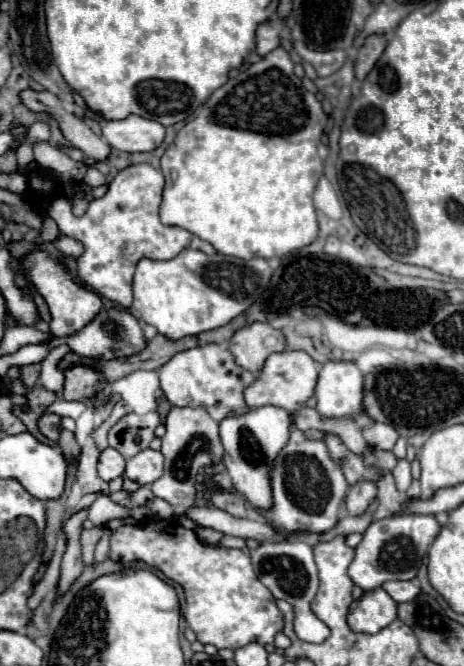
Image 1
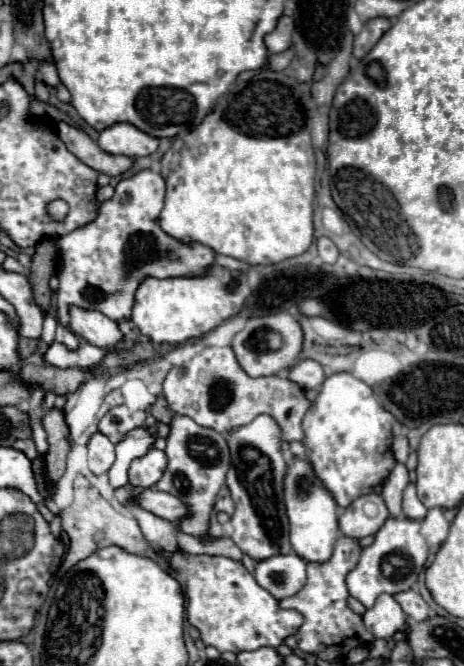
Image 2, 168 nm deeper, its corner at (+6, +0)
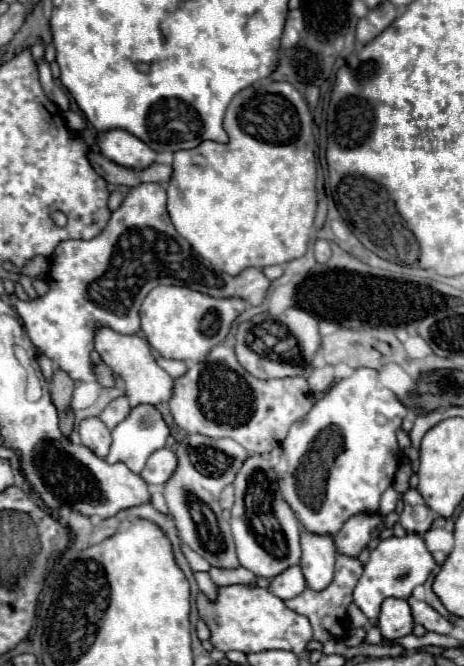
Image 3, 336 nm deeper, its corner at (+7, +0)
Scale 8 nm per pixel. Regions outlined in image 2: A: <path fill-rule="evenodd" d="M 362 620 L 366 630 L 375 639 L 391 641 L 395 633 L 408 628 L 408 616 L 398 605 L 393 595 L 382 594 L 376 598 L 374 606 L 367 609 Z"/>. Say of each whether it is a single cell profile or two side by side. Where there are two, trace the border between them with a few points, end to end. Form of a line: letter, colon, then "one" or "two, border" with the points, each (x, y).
A: one

